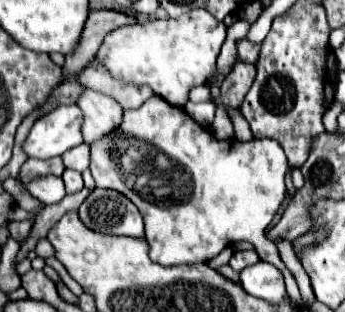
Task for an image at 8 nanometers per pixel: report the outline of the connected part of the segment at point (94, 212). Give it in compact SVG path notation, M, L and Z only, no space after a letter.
M94 189L80 205L80 219L86 227L106 235L144 237L144 223L134 203L118 191Z

